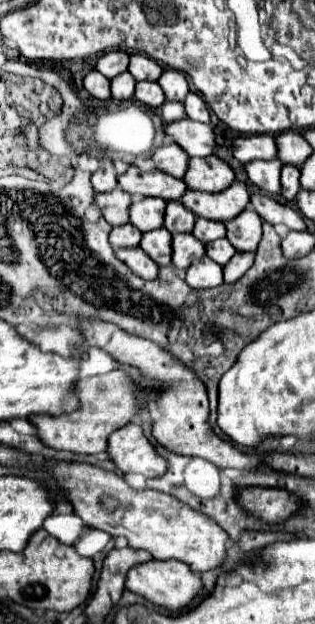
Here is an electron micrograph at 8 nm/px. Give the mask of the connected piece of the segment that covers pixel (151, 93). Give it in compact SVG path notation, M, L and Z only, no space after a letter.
M137 82L135 100L145 104L147 108L159 108L165 102L165 96L157 82Z

